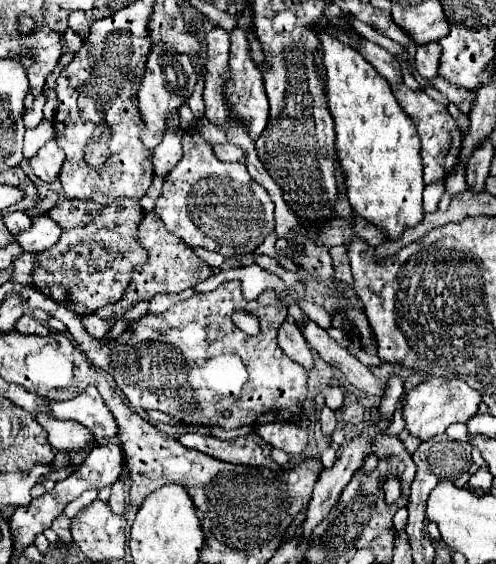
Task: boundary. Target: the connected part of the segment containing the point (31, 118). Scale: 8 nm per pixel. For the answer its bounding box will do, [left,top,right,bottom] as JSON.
[25,86,47,128]

